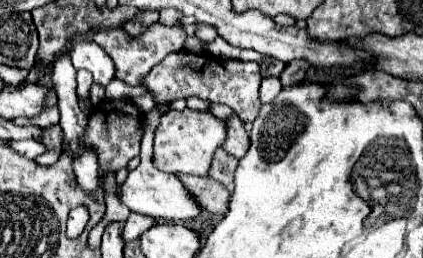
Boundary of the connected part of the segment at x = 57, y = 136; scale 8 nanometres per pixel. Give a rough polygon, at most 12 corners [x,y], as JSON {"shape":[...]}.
{"shape":[[59,125],[45,127],[41,143],[61,149],[63,131]]}

